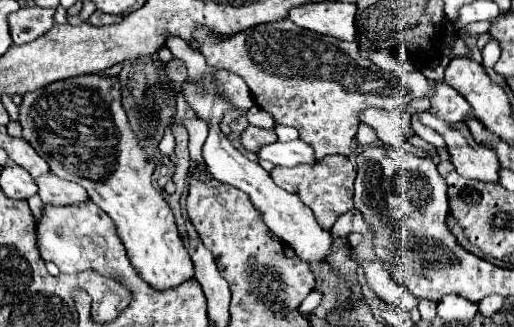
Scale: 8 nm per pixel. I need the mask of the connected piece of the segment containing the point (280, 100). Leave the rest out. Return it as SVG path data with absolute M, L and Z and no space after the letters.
M289 19L247 29L223 41L213 41L203 29L195 37L207 63L243 77L255 95L255 103L269 111L279 125L295 127L299 137L315 149L317 161L331 153L351 155L357 149L357 113L367 107L389 107L389 95L379 89L383 89L381 85L397 85L391 71L383 71L361 57L359 43L309 35L307 29Z

